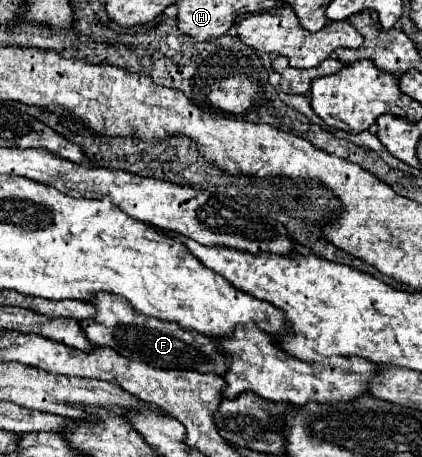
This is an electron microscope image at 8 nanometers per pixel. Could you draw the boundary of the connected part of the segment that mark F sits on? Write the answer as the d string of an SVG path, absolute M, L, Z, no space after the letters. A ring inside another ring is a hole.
M99 292L95 298L87 300L97 308L95 316L89 320L79 320L87 340L95 346L111 346L123 356L131 360L143 360L155 368L179 368L179 370L195 370L195 372L213 372L225 374L229 368L229 360L219 352L215 340L181 328L179 324L171 324L159 318L149 318L141 324L141 318L147 318L131 308L131 304L115 294Z

